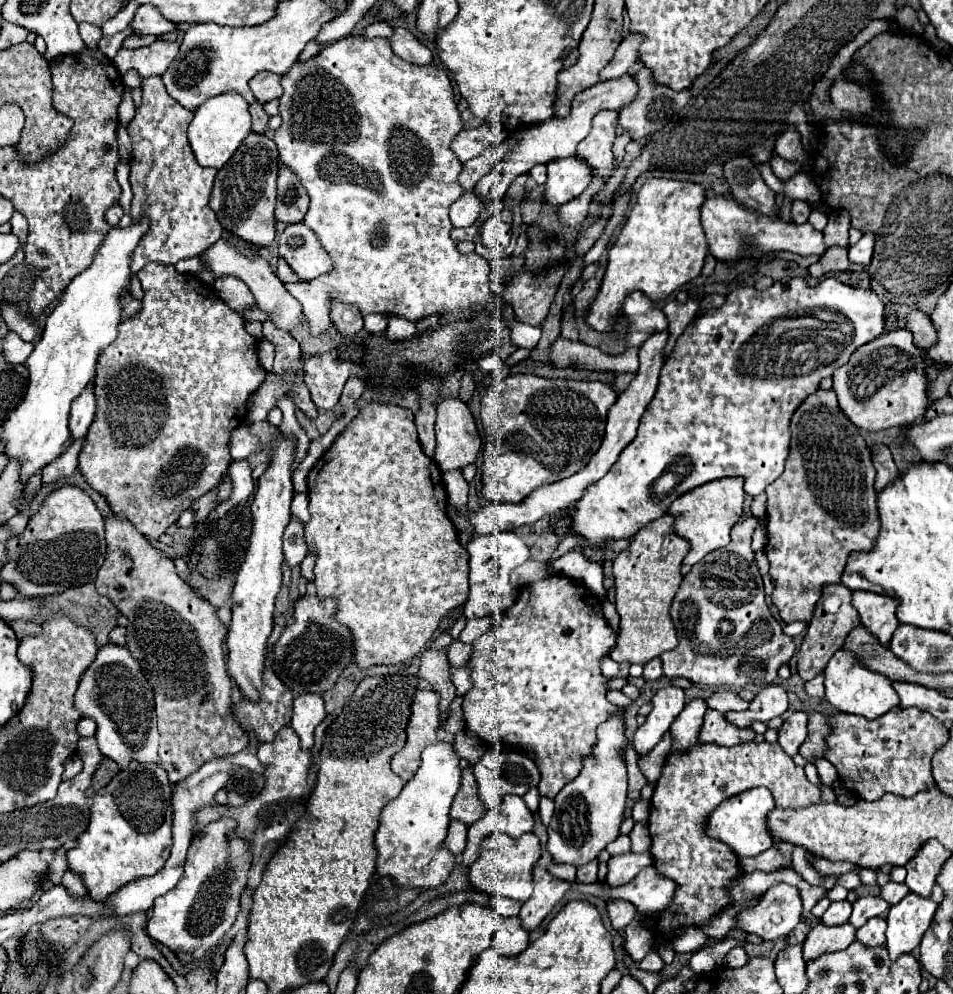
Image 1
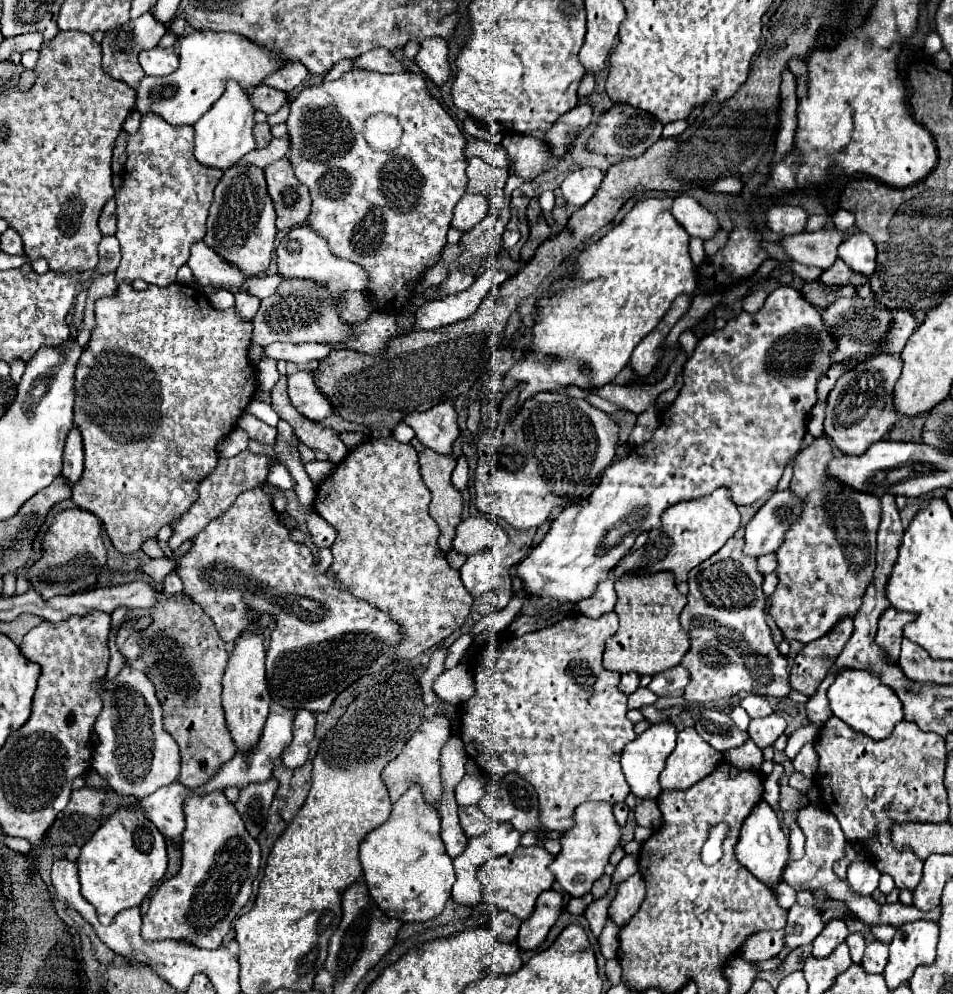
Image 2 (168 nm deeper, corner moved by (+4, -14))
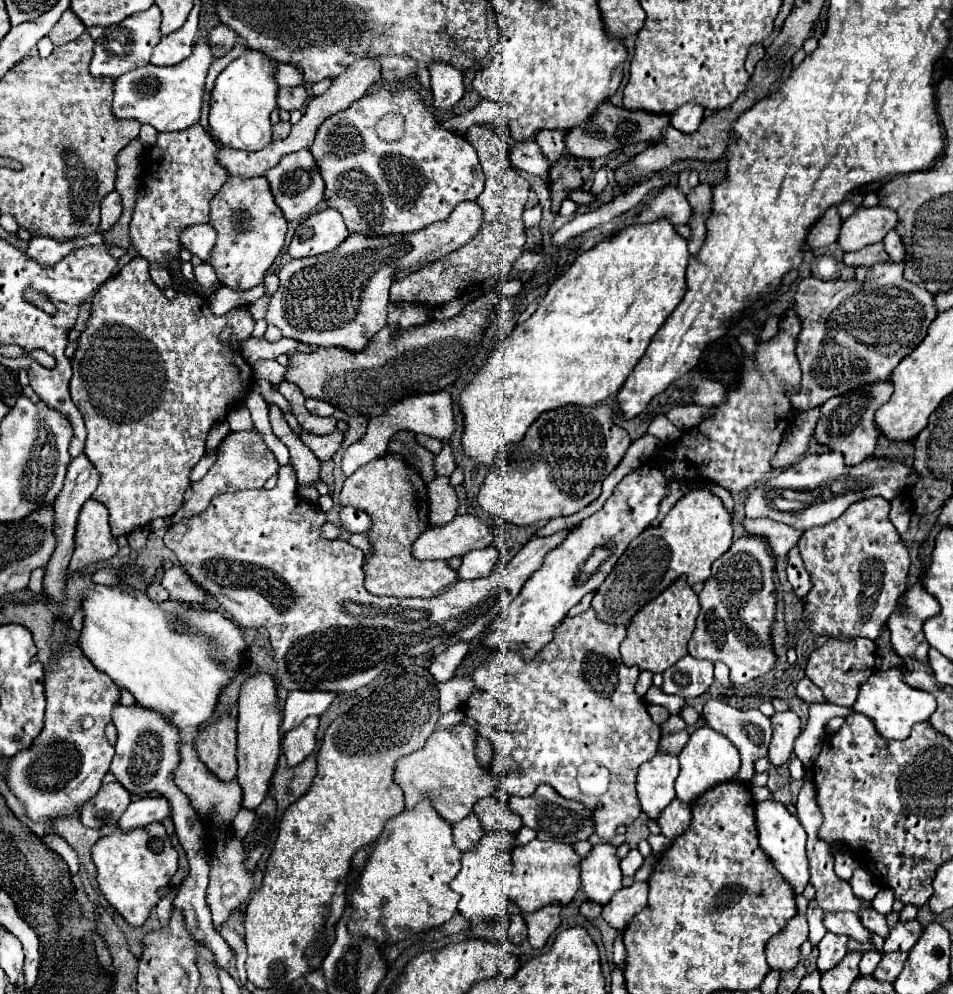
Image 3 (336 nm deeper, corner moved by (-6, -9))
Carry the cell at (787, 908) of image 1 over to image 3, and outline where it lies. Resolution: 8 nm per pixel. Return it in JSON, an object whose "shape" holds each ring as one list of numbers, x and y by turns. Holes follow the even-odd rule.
{"shape":[[824,913,824,925,830,933,846,935,858,943,870,941,870,931,860,923,856,913]]}

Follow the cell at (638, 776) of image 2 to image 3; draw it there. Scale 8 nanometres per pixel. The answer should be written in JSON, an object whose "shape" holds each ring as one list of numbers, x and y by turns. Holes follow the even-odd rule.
{"shape":[[656,755,656,759,644,763,636,777,636,795,642,813,650,821,658,821,662,809,674,801,674,781,678,777,678,757,674,755]]}

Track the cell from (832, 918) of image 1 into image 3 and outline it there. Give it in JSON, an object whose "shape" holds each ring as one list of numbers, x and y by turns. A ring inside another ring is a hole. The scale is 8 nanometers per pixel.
{"shape":[[836,933,824,935,824,939,818,943,818,951,820,951,818,971,820,973,830,971,842,961,842,957,846,955,846,943,848,943,848,937,836,937]]}

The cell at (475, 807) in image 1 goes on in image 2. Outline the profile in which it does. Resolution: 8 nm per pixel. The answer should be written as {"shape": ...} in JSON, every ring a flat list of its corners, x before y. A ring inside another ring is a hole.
{"shape":[[460,806,458,818,466,836,480,836,494,826,494,822,480,810,480,806]]}

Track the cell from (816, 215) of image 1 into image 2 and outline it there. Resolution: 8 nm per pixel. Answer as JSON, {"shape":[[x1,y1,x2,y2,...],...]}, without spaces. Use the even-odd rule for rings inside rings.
{"shape":[[856,232,846,242,842,242,838,246,838,256,856,274,870,276,874,272,874,268,876,268,876,248,874,248,874,242,870,240,868,234,862,234,862,232]]}

